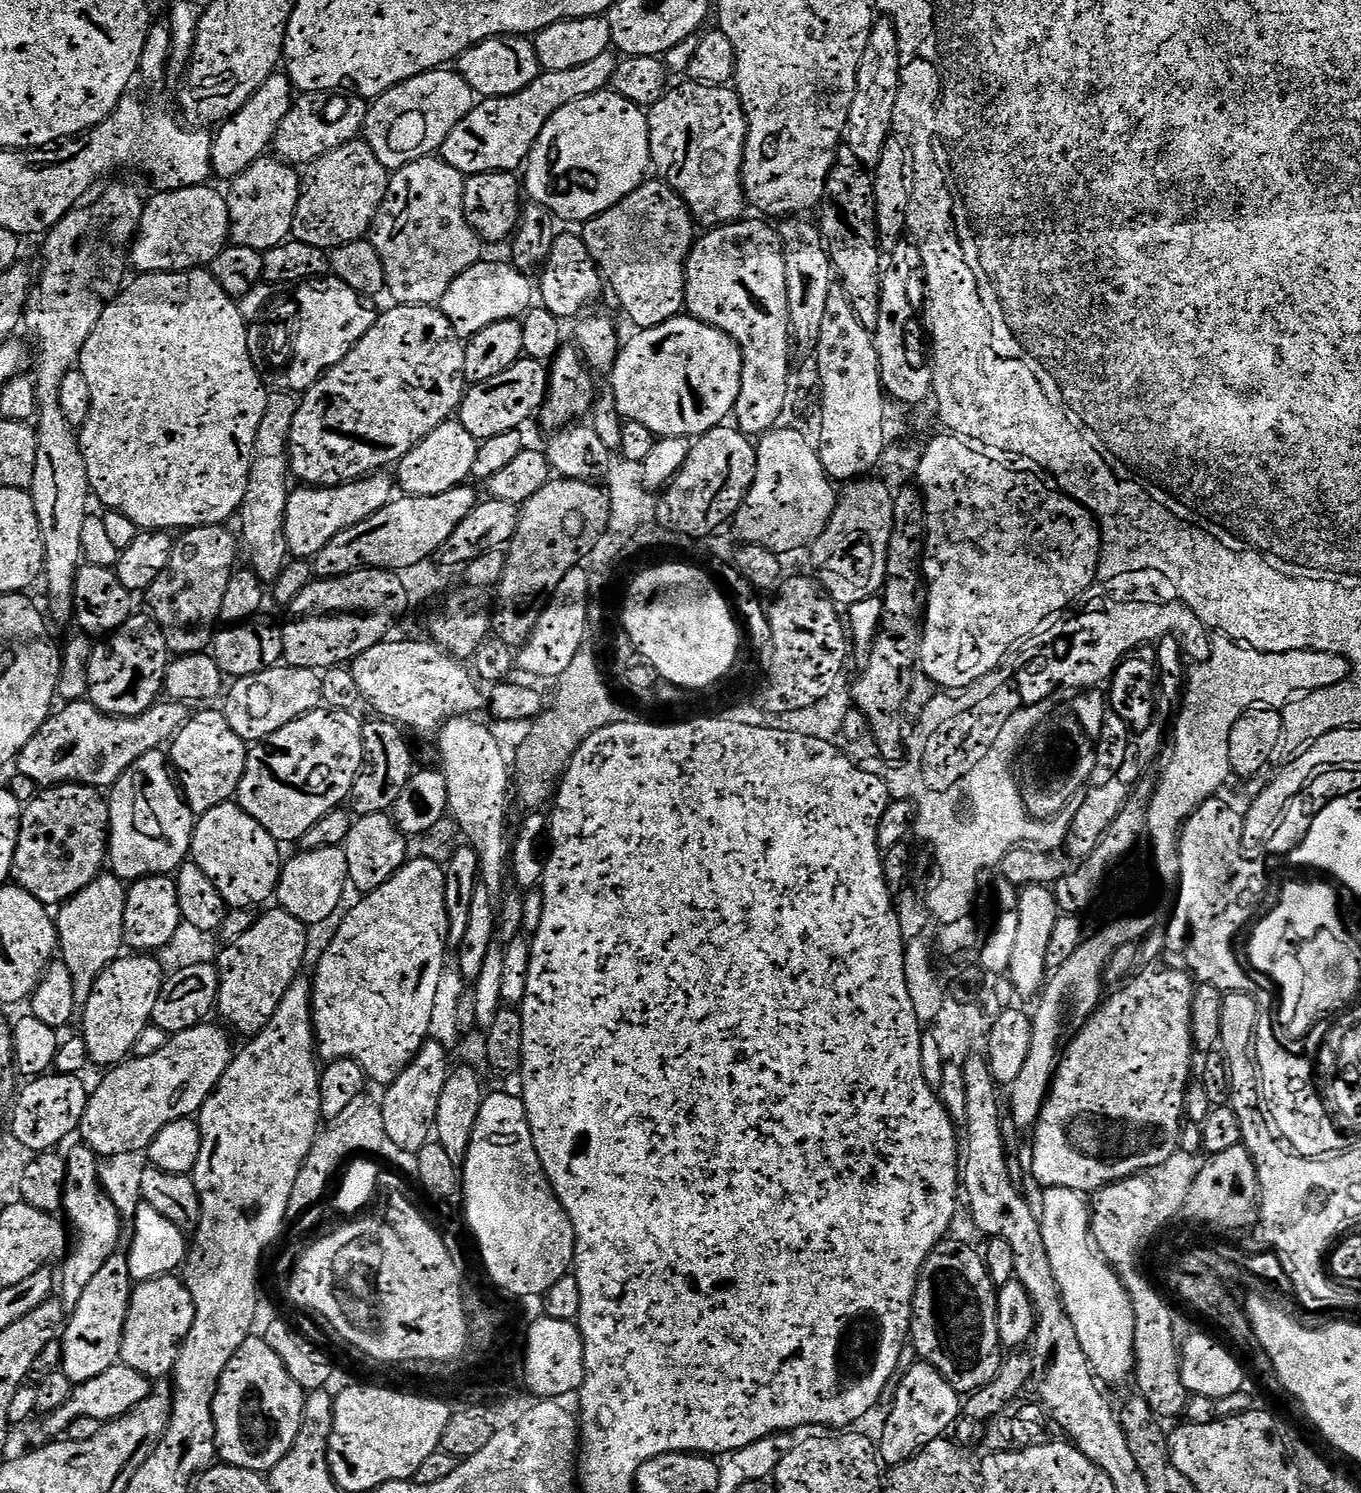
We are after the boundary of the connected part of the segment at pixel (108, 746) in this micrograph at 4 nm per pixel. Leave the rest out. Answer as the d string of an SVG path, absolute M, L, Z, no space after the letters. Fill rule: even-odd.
M87 698L76 700L65 708L57 707L16 757L15 771L30 778L38 786L88 784L99 790L111 789L113 784L120 781L120 775L130 766L134 766L138 758L142 758L142 754L163 749L169 743L167 706L169 707L167 703L157 702L141 716L109 716L107 712L95 708Z

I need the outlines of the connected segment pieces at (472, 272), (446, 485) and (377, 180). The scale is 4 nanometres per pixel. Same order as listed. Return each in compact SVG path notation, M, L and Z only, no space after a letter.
M477 261L477 264L466 269L462 275L452 280L439 303L441 312L454 327L460 339L467 340L486 326L494 322L513 320L523 317L533 305L536 290L531 277L515 265L504 262Z
M459 419L447 420L446 423L440 424L430 434L426 434L426 438L422 438L422 442L411 445L405 451L408 453L400 460L399 491L409 496L426 496L440 494L442 491L450 490L452 487L463 485L472 475L477 447L478 442L470 434L470 430L466 430L460 425Z
M363 138L348 141L346 146L322 154L307 172L302 180L291 239L325 250L365 239L386 198L390 179L389 169L374 158L368 143Z

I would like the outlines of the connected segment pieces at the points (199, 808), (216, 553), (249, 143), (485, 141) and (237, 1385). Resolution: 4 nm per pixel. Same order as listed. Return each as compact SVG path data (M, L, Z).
M223 711L200 712L193 720L186 721L180 733L171 737L171 748L171 767L178 777L184 800L194 813L214 810L214 806L229 803L239 793L249 745L230 730L230 722L226 722Z
M224 530L181 531L175 537L166 570L162 570L162 574L158 574L155 582L148 587L146 599L152 603L151 615L158 622L173 657L205 651L221 623L222 597L238 568L238 536L235 531L220 531Z
M277 74L266 78L262 82L260 89L252 95L250 102L242 106L231 117L229 124L224 124L220 128L220 133L215 133L212 141L212 170L217 177L221 176L225 182L231 182L237 176L242 175L247 168L261 159L264 152L273 147L274 141L279 137L282 120L286 114L292 112L292 102L294 99L294 89L292 81L287 75Z
M609 50L598 54L598 58L584 63L583 66L574 66L574 70L541 71L540 76L534 78L534 82L530 82L526 90L518 90L518 94L489 96L473 103L466 118L462 118L462 122L458 122L458 126L454 126L450 134L446 134L446 142L442 142L438 153L439 159L454 166L454 170L461 172L465 178L487 172L515 173L516 168L523 169L528 155L532 153L538 142L538 134L542 134L542 126L546 126L546 122L550 122L550 118L554 118L554 114L562 110L562 106L578 98L586 98L595 92L605 91L611 85L614 74L619 70L620 61L621 57L615 51Z
M249 1336L242 1346L226 1362L226 1370L216 1387L216 1397L213 1400L213 1418L216 1427L216 1451L219 1459L230 1466L238 1466L242 1470L254 1470L261 1474L271 1473L282 1458L294 1446L294 1438L298 1438L298 1430L304 1417L304 1389L286 1374L286 1366L282 1366L282 1358L270 1350L270 1346L259 1336Z

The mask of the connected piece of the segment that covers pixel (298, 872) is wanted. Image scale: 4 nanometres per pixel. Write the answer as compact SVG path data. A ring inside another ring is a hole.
M343 847L319 848L309 852L300 850L297 853L289 864L287 861L283 865L278 889L279 907L285 908L287 912L303 920L305 925L323 925L326 918L335 916L341 911L345 903L344 891L350 888L346 854Z

